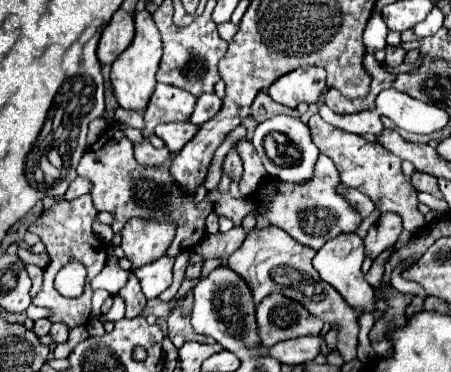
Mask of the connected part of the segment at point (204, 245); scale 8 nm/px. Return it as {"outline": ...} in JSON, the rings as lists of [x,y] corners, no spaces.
{"outline":[[[241,226],[231,228],[227,234],[207,234],[195,246],[195,252],[203,258],[219,258],[221,260],[219,266],[225,266],[229,254],[241,246],[245,236],[247,236],[247,232]]]}

